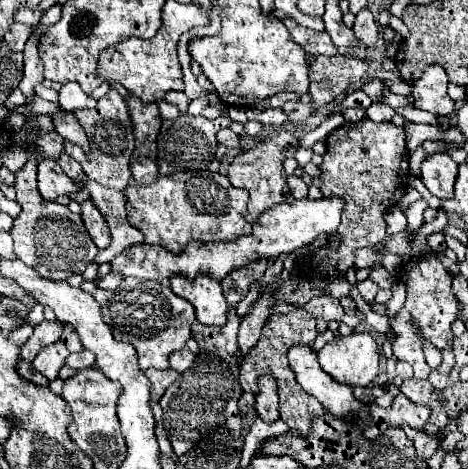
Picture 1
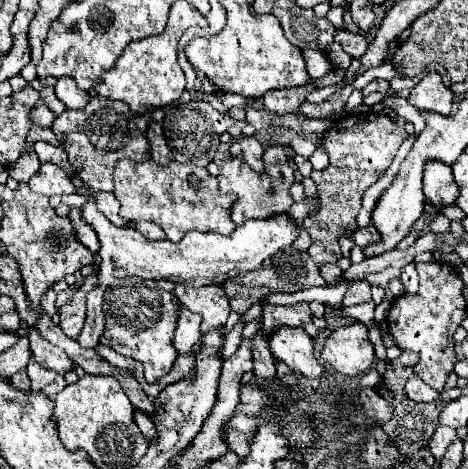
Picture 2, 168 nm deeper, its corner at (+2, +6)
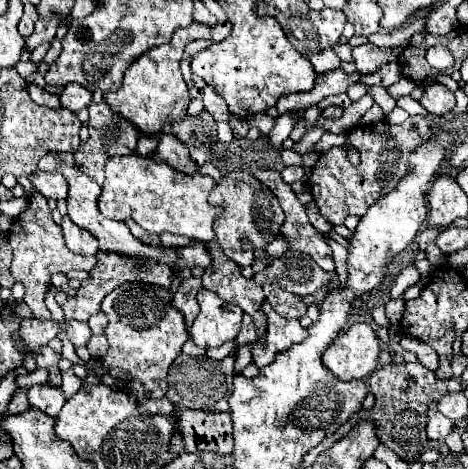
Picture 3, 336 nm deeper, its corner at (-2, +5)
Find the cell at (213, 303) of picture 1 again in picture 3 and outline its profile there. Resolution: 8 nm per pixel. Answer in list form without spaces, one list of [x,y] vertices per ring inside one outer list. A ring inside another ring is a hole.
[[[201,289],[199,291],[199,315],[189,327],[189,337],[195,345],[211,349],[227,341],[233,341],[241,331],[243,311],[231,303],[225,303],[219,295]]]

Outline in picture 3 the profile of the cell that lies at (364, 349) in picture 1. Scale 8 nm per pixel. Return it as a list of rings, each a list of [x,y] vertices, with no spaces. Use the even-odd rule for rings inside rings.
[[[353,323],[329,345],[321,361],[341,381],[363,379],[377,369],[379,339],[371,325]]]

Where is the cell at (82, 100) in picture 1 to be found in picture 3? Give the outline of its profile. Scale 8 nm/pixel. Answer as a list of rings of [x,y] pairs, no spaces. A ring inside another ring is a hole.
[[[69,83],[63,93],[61,93],[61,107],[69,109],[69,111],[79,111],[83,107],[89,107],[91,103],[91,91],[87,91],[85,87],[77,85],[77,83]]]

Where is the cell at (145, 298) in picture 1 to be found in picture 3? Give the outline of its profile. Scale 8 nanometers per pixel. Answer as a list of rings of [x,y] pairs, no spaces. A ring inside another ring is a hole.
[[[125,283],[105,295],[101,311],[107,315],[109,325],[105,329],[105,337],[109,341],[107,353],[87,369],[85,385],[99,385],[105,373],[99,373],[99,365],[105,371],[121,369],[121,381],[129,383],[129,393],[137,397],[137,401],[145,399],[161,399],[167,393],[167,371],[175,357],[181,353],[183,343],[189,339],[187,325],[183,313],[179,313],[171,305],[173,295],[155,285],[147,283]]]

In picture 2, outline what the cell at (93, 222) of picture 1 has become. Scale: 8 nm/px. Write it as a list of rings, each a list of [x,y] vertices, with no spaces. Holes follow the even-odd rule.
[[[71,208],[69,218],[71,218],[71,222],[73,222],[77,240],[79,240],[83,246],[87,246],[91,252],[97,252],[97,250],[99,250],[99,238],[95,236],[95,232],[91,232],[91,226],[89,226],[89,224],[83,224],[83,216],[79,216],[79,208]]]

